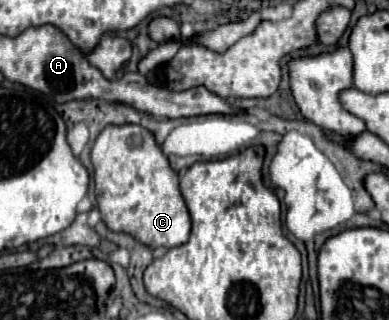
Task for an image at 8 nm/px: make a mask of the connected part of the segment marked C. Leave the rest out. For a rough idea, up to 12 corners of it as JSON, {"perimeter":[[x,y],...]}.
{"perimeter":[[106,126],[90,152],[96,208],[150,248],[190,236],[154,136]]}

